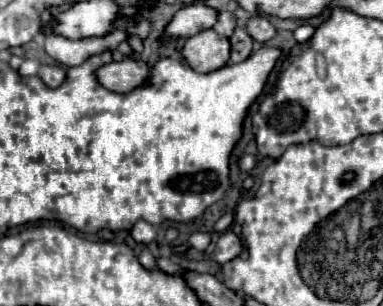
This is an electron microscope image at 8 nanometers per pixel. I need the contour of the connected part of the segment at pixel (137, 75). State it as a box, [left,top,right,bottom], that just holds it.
[97,59,149,93]

